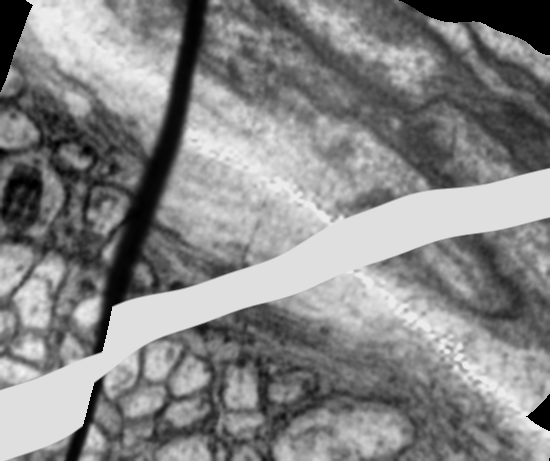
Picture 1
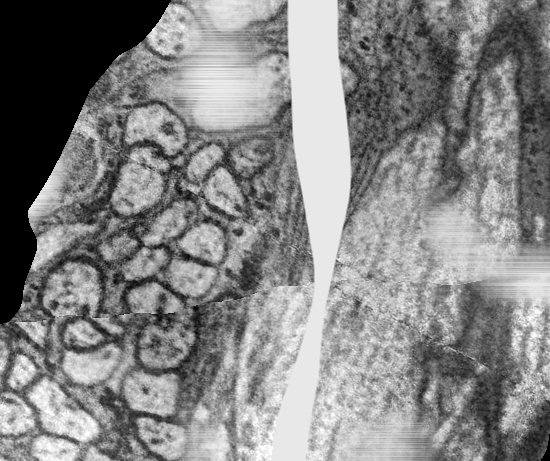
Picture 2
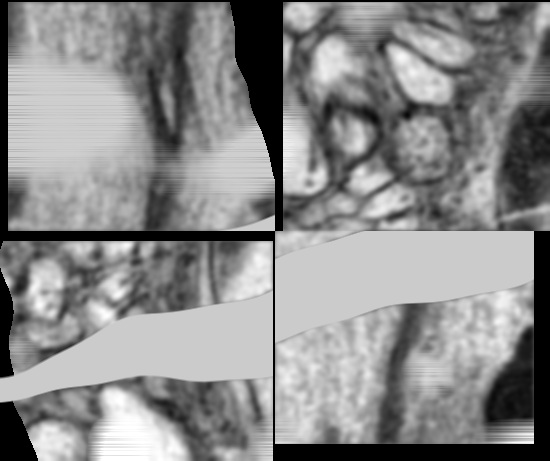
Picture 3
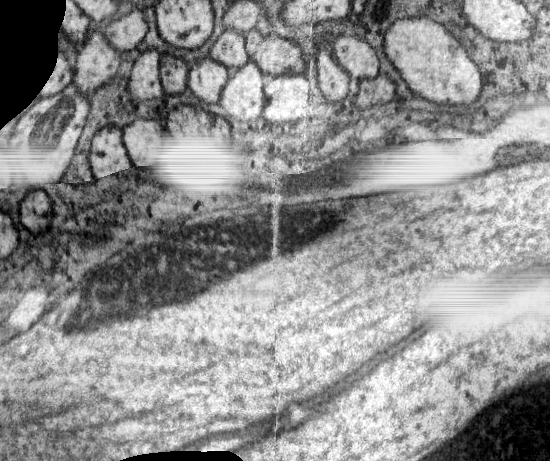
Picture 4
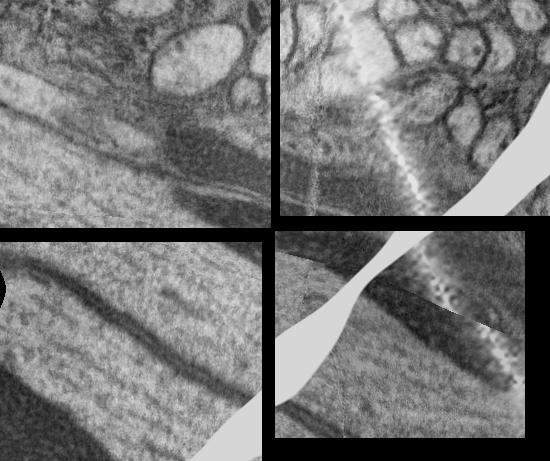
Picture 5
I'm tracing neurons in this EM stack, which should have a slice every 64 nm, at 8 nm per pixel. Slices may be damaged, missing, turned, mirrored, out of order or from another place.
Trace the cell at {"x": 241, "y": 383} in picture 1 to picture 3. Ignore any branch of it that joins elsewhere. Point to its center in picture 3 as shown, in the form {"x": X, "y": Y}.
{"x": 118, "y": 286}

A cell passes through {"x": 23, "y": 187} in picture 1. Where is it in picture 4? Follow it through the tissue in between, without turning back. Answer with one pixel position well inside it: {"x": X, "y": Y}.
{"x": 44, "y": 135}

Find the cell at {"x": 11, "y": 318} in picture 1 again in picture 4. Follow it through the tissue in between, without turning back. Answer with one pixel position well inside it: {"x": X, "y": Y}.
{"x": 69, "y": 18}

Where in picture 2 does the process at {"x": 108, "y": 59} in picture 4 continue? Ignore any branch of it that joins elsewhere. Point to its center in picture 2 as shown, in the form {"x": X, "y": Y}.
{"x": 59, "y": 415}

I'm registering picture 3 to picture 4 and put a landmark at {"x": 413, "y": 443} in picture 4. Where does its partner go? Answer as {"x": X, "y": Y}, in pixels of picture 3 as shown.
{"x": 502, "y": 336}

